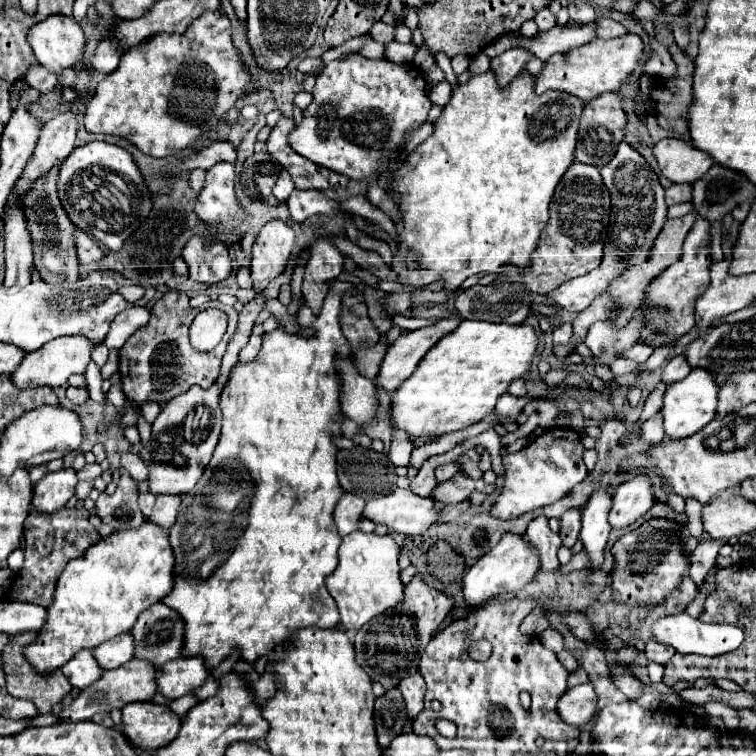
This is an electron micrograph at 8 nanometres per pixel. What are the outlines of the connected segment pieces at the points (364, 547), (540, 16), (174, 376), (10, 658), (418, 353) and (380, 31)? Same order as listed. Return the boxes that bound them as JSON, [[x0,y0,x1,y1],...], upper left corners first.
[[325,533,403,629],[535,9,557,31],[119,291,237,405],[1,631,71,713],[377,317,461,391],[369,21,393,43]]

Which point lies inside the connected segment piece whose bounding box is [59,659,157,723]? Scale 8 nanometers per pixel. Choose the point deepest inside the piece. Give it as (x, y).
(133, 681)

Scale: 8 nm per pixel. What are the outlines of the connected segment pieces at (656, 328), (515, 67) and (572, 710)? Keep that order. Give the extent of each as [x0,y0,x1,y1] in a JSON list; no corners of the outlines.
[[639,219,709,349],[491,49,533,87],[557,683,595,727]]

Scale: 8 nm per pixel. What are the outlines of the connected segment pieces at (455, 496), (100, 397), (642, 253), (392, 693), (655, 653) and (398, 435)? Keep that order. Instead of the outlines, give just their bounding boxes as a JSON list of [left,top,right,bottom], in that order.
[[431,473,495,505],[85,361,105,403],[547,143,667,313],[375,689,407,749],[643,641,675,665],[389,428,413,467]]

